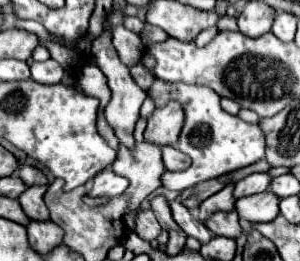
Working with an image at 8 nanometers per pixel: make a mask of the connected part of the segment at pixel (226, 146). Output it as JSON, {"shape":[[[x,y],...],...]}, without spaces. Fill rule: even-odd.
{"shape":[[[154,78],[152,86],[148,90],[148,96],[154,100],[156,108],[176,100],[176,102],[182,104],[184,114],[186,114],[184,128],[182,128],[182,138],[178,142],[178,150],[192,158],[192,166],[188,170],[182,170],[182,172],[166,172],[164,174],[164,186],[168,190],[186,190],[186,188],[190,188],[190,186],[194,186],[198,182],[204,182],[204,180],[210,180],[210,178],[218,178],[222,174],[228,174],[228,172],[238,170],[238,168],[244,168],[244,166],[254,164],[254,162],[264,158],[266,142],[264,142],[264,132],[260,130],[260,126],[258,124],[248,124],[248,122],[240,120],[238,116],[232,116],[232,114],[224,112],[222,106],[220,106],[218,94],[214,90],[210,90],[208,86],[188,86],[188,84],[172,86],[172,82],[160,82],[160,78]]]}

